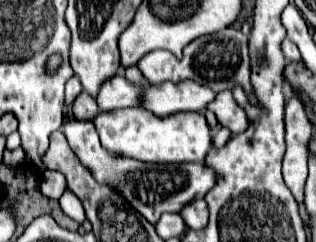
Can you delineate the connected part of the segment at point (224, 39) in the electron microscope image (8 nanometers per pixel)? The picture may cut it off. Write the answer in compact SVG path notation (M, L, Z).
M229 26L225 30L215 32L213 36L199 36L195 38L191 44L185 46L183 50L183 58L175 58L171 52L165 50L153 50L149 54L145 54L139 62L137 68L143 72L143 76L149 82L181 82L181 80L193 80L201 86L211 88L215 94L223 92L223 90L233 90L237 84L245 90L247 100L253 106L259 106L255 94L253 94L253 86L251 86L251 58L249 58L249 48L247 48L249 38L237 28L237 26Z

